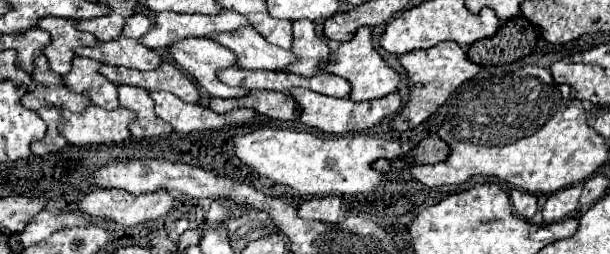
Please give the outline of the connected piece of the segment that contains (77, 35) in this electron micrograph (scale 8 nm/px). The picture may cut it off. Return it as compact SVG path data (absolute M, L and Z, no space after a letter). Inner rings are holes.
M44 17L44 23L40 23L40 29L48 31L52 35L52 43L44 49L44 55L48 57L52 71L56 71L60 75L70 73L72 59L76 57L74 49L84 47L84 45L98 45L100 43L90 33L76 29L74 19Z

